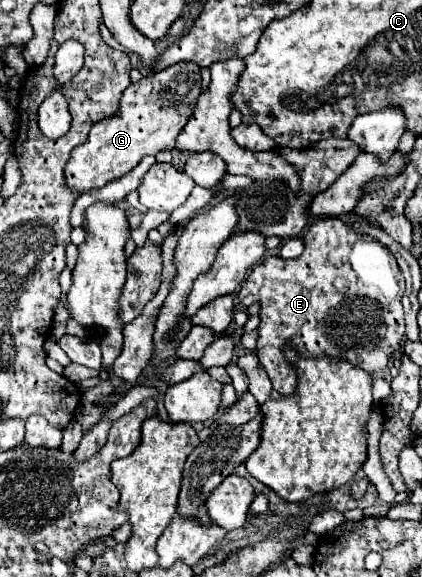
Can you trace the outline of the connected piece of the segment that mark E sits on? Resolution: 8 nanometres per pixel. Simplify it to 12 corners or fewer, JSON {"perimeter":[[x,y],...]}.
{"perimeter":[[334,216],[302,256],[266,258],[256,354],[296,390],[282,344],[372,374],[404,336],[394,254]]}

